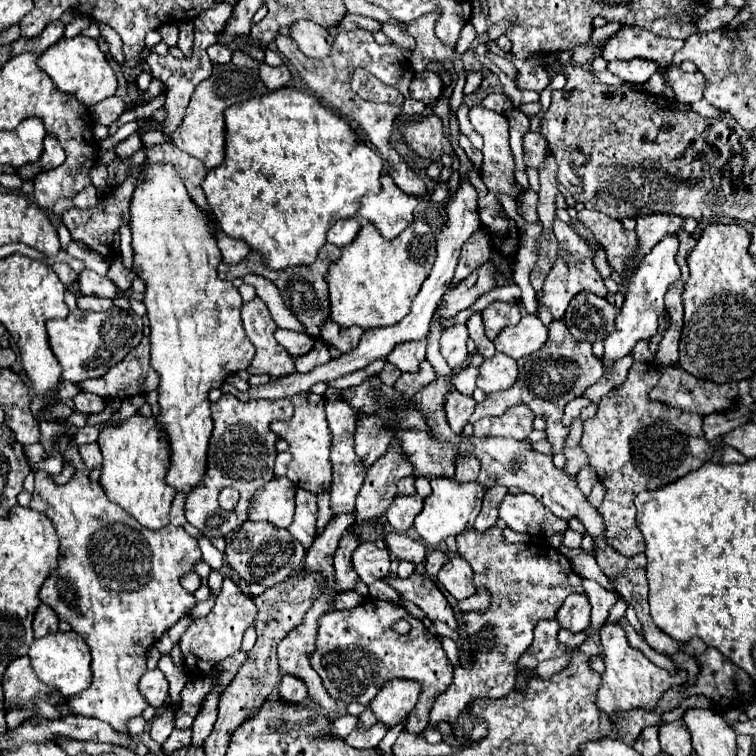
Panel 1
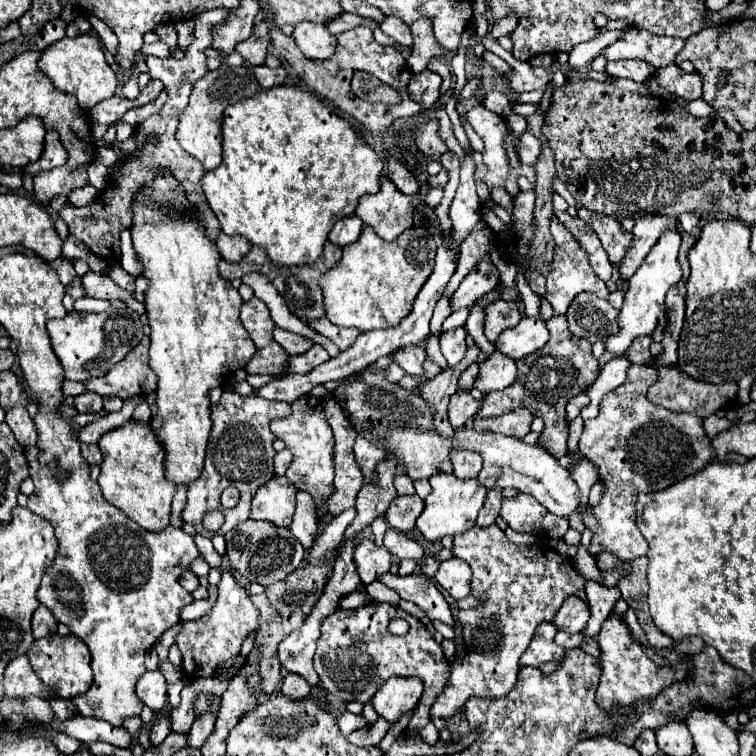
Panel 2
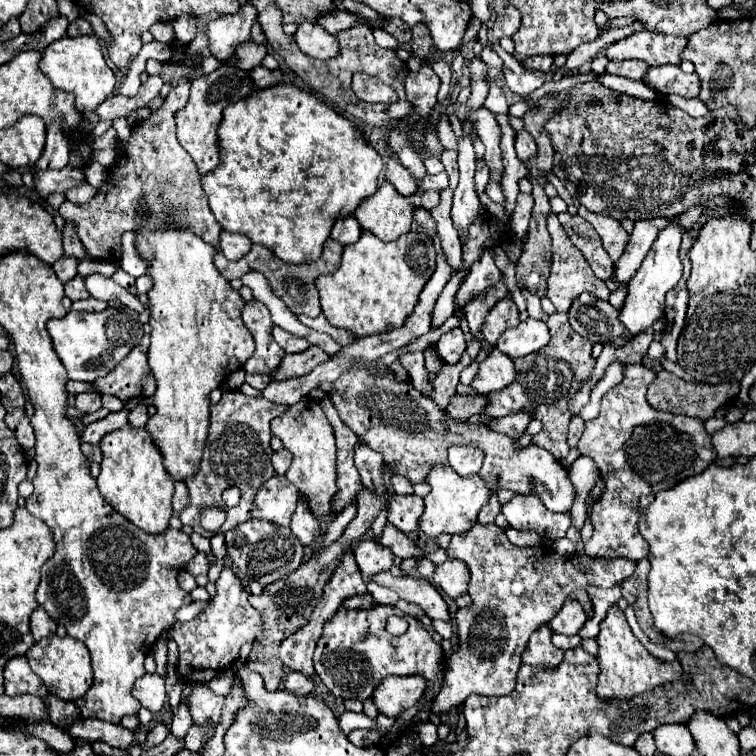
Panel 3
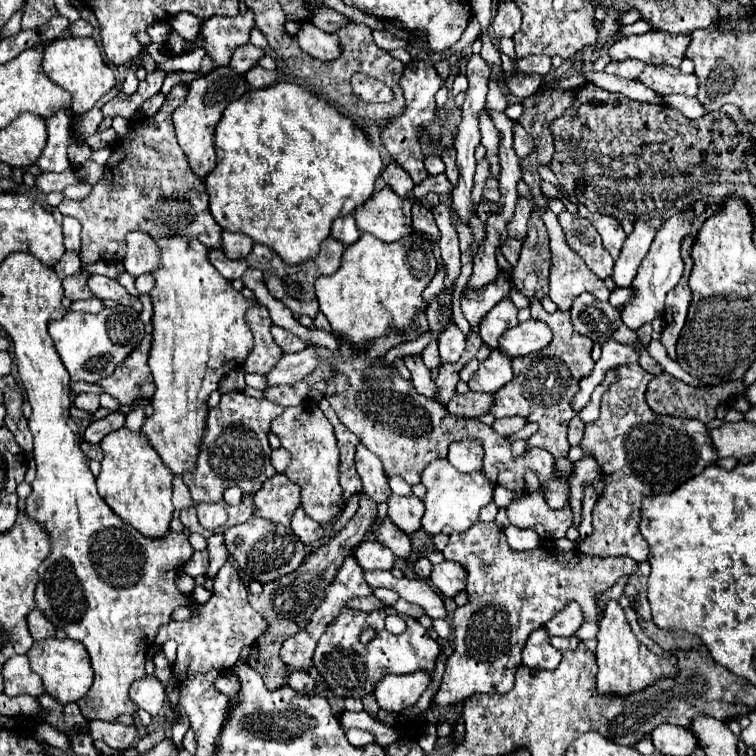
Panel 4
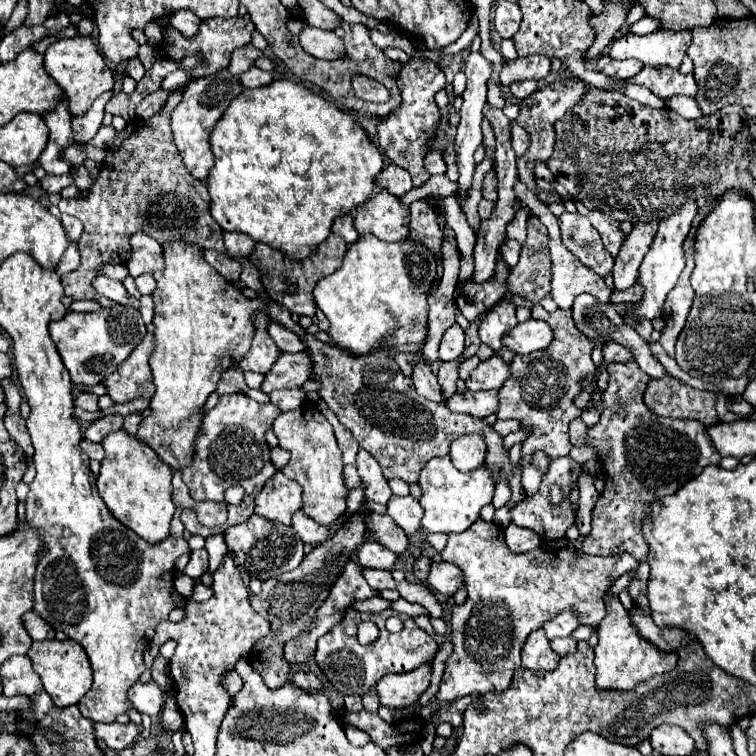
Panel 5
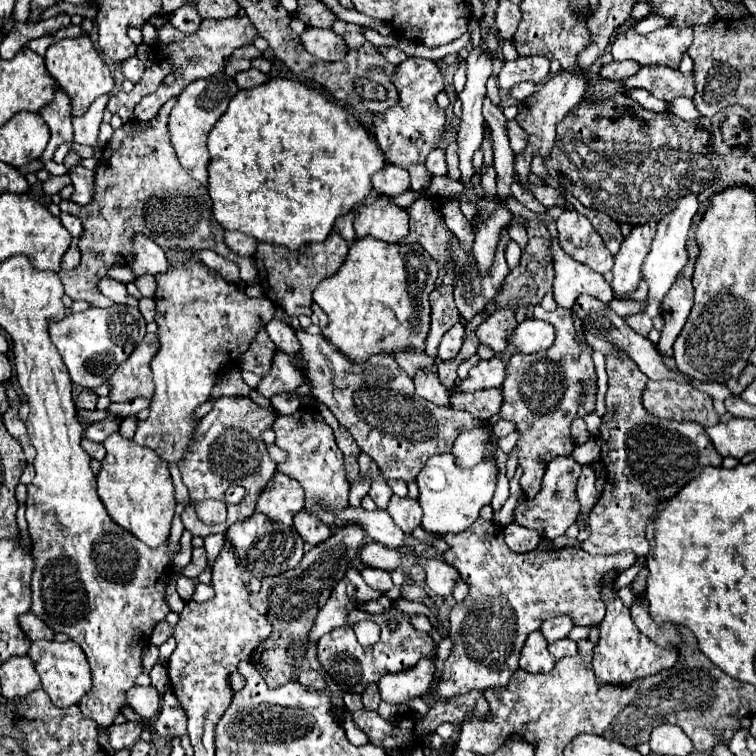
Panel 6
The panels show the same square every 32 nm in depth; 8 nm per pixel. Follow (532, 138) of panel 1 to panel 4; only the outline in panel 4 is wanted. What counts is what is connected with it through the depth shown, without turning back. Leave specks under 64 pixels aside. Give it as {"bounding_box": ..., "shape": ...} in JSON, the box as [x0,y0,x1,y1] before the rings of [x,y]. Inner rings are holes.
{"bounding_box":[514,126,534,160],"shape":[[[514,126],[514,150],[520,160],[534,150],[534,140],[522,126]]]}

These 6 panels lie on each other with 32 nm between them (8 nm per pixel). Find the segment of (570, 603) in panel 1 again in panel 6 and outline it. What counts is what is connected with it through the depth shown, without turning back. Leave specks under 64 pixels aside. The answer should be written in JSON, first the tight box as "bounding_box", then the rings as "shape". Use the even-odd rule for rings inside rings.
{"bounding_box":[540,614,574,642],"shape":[[[562,614],[562,616],[556,616],[548,622],[544,622],[544,626],[540,630],[544,630],[544,636],[548,642],[556,640],[556,638],[566,638],[568,632],[574,628],[574,620],[568,616],[568,614]]]}

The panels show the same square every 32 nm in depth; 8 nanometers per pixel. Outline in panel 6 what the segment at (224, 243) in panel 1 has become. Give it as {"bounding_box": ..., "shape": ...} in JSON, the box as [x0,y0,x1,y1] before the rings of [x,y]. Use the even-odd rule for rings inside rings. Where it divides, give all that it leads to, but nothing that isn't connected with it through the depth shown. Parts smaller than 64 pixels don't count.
{"bounding_box":[224,232,258,256],"shape":[[[226,232],[224,242],[238,256],[252,256],[256,252],[256,244],[258,244],[256,240],[252,240],[250,236],[246,236],[242,232]]]}

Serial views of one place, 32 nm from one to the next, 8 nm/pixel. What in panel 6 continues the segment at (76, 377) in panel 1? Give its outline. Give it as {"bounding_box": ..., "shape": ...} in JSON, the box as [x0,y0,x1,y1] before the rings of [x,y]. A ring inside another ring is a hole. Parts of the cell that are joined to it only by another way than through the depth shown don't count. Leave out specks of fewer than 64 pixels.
{"bounding_box":[50,306,146,388],"shape":[[[110,306],[110,308],[90,308],[86,312],[72,312],[60,322],[50,324],[50,338],[58,348],[70,378],[74,384],[86,384],[86,388],[96,388],[104,384],[112,372],[122,364],[128,354],[140,344],[146,334],[146,322],[138,308],[132,306]]]}

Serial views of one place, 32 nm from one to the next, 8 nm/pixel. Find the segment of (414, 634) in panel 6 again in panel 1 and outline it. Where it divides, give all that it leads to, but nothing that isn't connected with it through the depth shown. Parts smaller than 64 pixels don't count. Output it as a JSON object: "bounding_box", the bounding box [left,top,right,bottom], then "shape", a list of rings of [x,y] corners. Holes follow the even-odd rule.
{"bounding_box":[310,596,454,734],"shape":[[[372,596],[356,608],[334,610],[320,616],[316,648],[310,654],[310,664],[320,674],[328,694],[346,704],[360,702],[368,706],[374,700],[374,694],[394,678],[418,682],[422,686],[420,698],[406,720],[406,732],[410,734],[422,734],[426,730],[434,700],[448,690],[454,678],[454,666],[450,664],[438,636],[418,618],[410,616],[400,604]],[[398,620],[408,620],[412,630],[408,634],[398,634],[392,628]]]}

